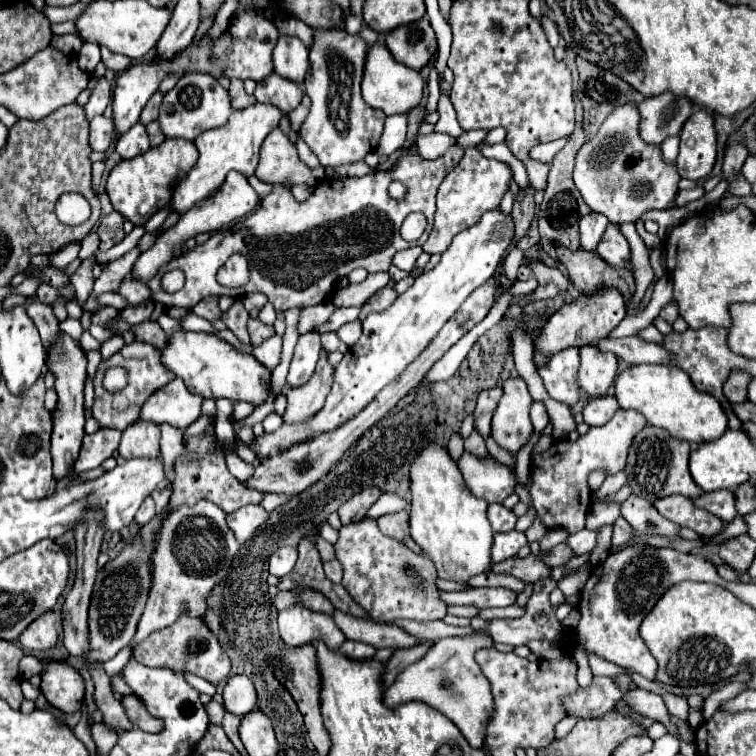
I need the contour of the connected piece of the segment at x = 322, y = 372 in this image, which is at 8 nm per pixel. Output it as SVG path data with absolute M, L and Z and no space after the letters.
M322 349L322 357L318 361L318 367L316 367L316 373L312 375L312 379L302 387L284 389L286 399L288 399L284 423L306 421L314 413L318 413L318 409L322 409L324 399L330 393L332 377L334 377L334 365L328 361L328 353Z

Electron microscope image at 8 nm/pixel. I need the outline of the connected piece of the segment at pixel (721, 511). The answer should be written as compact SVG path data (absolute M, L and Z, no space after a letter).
M712 491L712 493L704 493L702 497L694 499L694 505L716 515L718 519L722 519L724 523L732 521L738 513L734 507L734 493L732 491Z

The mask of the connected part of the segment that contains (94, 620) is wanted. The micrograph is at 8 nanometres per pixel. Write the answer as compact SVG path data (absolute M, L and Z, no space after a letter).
M166 509L156 515L148 525L142 527L140 535L134 539L132 545L128 545L114 561L108 561L96 577L90 611L88 611L88 629L90 629L90 653L86 657L74 657L68 655L66 663L72 665L76 671L90 665L102 665L108 659L112 659L120 649L124 649L138 627L138 621L142 617L142 611L146 607L148 591L150 591L150 579L152 579L152 553L154 553L154 539L156 531L160 527L160 521L164 519Z

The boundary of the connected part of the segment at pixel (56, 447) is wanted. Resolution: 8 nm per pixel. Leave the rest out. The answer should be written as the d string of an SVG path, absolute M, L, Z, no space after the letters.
M60 335L50 349L48 355L48 369L56 375L56 391L58 391L58 405L52 413L52 465L54 465L54 479L60 481L70 475L74 461L78 459L82 437L84 437L84 379L86 379L86 355L80 343L68 335Z

